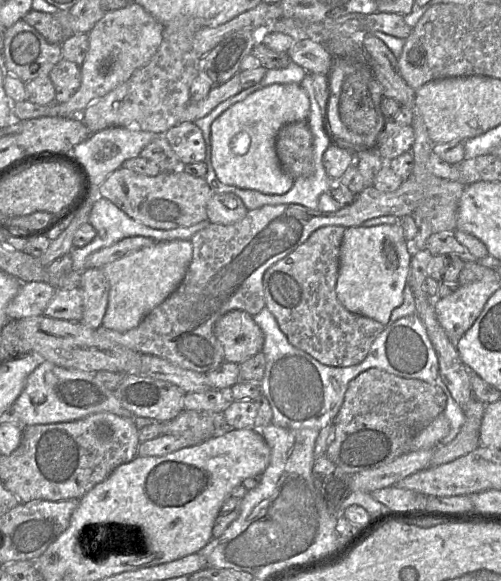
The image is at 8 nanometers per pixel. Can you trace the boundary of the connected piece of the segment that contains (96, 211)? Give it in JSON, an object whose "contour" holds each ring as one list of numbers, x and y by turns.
{"contour":[[96,196,96,199,94,200,89,215,89,224,92,225,93,228,96,230,96,236,86,246,82,248,74,247,71,250,70,254,72,259,73,270,78,272,83,272,86,269,85,267,86,259,92,253,102,248,112,246,113,244,117,243,118,241,124,238,133,237,133,236,143,236,143,237,152,238,156,242,171,241,171,240,191,240,191,238,195,233,205,228,209,223,210,223,209,221,203,221,189,227,179,227,169,230,154,229,132,219,108,199,105,199,101,196]]}

